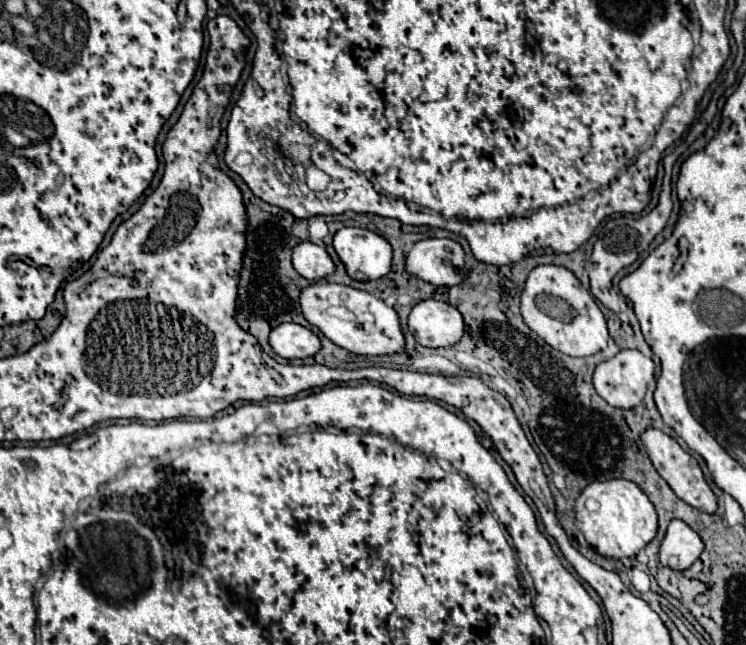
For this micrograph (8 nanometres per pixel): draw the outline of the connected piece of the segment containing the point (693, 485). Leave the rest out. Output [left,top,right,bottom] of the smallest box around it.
[641,428,717,514]

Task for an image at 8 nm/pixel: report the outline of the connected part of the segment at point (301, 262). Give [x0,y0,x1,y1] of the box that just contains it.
[293,242,335,280]

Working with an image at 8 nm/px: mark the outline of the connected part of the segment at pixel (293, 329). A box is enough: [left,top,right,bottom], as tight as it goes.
[269,324,321,360]

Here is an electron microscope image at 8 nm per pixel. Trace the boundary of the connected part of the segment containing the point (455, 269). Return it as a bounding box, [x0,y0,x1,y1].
[405,238,469,286]

